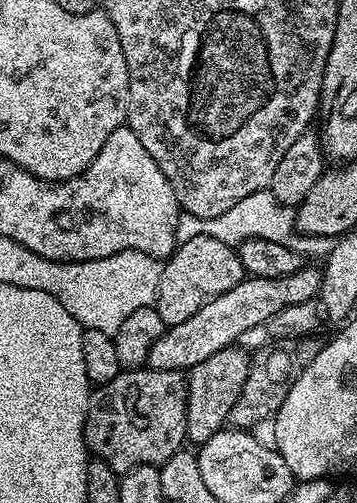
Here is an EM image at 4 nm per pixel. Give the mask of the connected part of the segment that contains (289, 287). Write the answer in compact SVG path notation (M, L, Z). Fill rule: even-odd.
M304 267L298 269L293 275L278 277L277 279L265 279L264 277L244 276L233 291L225 291L225 295L217 295L197 315L185 319L185 323L168 325L164 328L161 339L151 348L147 365L157 371L169 371L170 373L183 373L197 363L205 363L209 355L217 355L217 351L230 349L238 342L245 331L251 327L257 327L259 323L265 323L267 319L273 319L277 311L285 307L293 307L293 303L305 303L316 300L321 293L321 273L318 268Z

